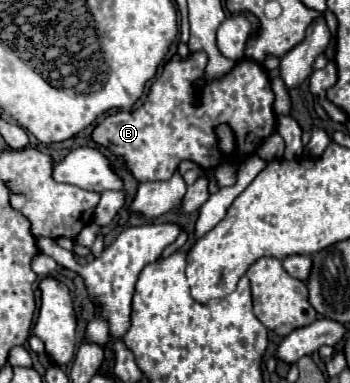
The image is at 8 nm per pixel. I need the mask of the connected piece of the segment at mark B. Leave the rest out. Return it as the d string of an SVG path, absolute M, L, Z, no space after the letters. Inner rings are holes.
M189 52L187 58L173 54L165 62L161 76L151 84L141 108L119 110L103 118L93 128L91 140L121 158L125 170L129 170L137 182L169 180L181 160L191 160L203 170L215 170L221 164L241 166L257 152L257 146L275 132L277 114L273 110L275 96L269 78L259 62L243 58L223 78L213 78L207 80L205 86L199 86L197 82L205 78L205 66L205 52ZM221 124L227 124L235 136L235 150L229 156L219 150L215 130Z

